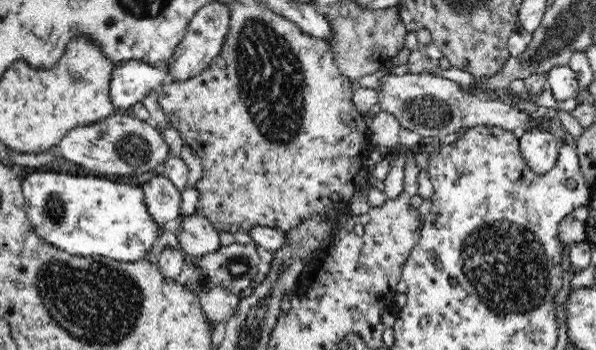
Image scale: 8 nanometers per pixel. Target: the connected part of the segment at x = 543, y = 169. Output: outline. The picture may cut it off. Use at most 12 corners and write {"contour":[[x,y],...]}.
{"contour":[[533,126],[518,139],[527,167],[545,175],[557,164],[555,133]]}

